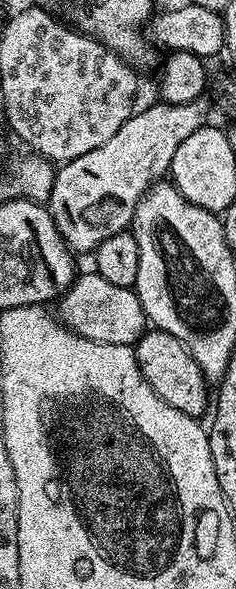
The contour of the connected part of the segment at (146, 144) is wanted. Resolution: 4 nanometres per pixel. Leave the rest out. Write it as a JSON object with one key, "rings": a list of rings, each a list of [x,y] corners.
{"rings":[[[203,97],[196,101],[188,101],[184,105],[172,105],[171,103],[164,103],[155,101],[151,107],[135,110],[134,114],[130,116],[128,121],[124,121],[124,125],[120,125],[120,129],[116,129],[116,133],[112,133],[112,137],[108,137],[108,141],[104,141],[104,145],[100,145],[100,149],[92,149],[89,153],[83,153],[81,157],[76,157],[72,161],[61,164],[54,172],[54,184],[48,200],[48,210],[52,221],[56,225],[56,229],[60,233],[60,237],[70,248],[71,252],[79,253],[78,251],[86,251],[86,253],[93,253],[100,245],[100,241],[108,241],[108,237],[112,237],[116,233],[127,230],[133,224],[134,210],[136,205],[146,195],[146,190],[152,184],[159,182],[169,172],[172,165],[172,157],[176,157],[176,149],[180,149],[180,141],[184,141],[192,133],[196,133],[196,129],[200,129],[207,122],[206,114],[210,111],[209,98]]]}

